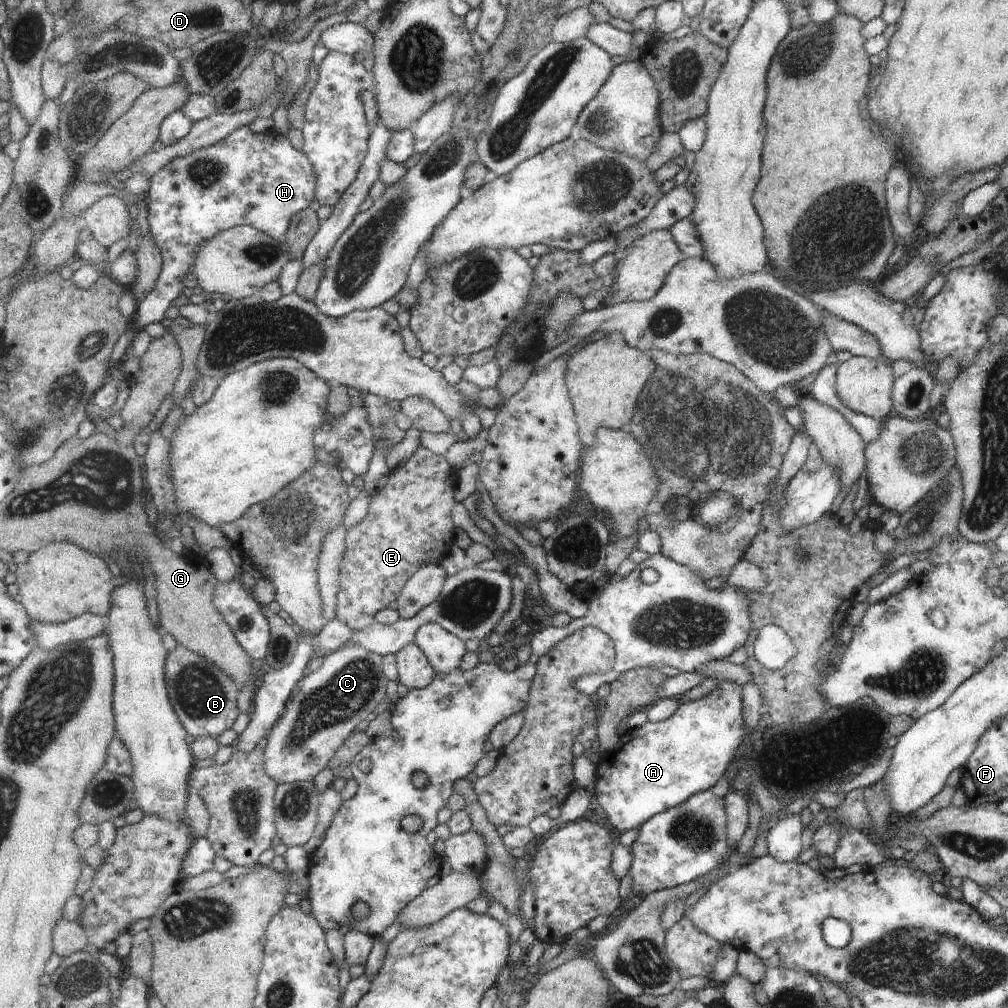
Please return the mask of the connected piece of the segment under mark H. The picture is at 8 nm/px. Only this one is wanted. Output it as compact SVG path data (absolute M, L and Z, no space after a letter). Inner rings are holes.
M250 125L235 130L220 142L212 146L192 151L187 155L172 159L160 172L150 178L149 188L149 224L153 237L162 249L165 265L158 281L156 290L138 303L137 319L132 320L129 332L123 334L119 344L112 352L112 364L118 369L121 363L129 356L132 342L138 331L154 322L166 323L166 312L184 294L186 277L193 272L196 259L201 248L222 232L239 227L252 225L277 239L285 239L294 216L303 210L309 209L317 198L319 176L315 164L304 150L297 150L287 135L276 131L256 133Z

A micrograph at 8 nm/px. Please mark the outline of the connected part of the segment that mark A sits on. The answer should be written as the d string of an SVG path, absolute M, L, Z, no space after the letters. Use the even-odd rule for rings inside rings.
M720 683L710 695L681 705L670 719L659 723L649 721L643 727L630 730L617 737L616 747L602 752L596 796L617 834L642 828L651 818L688 802L692 796L707 791L722 778L746 734L740 687L736 683Z

